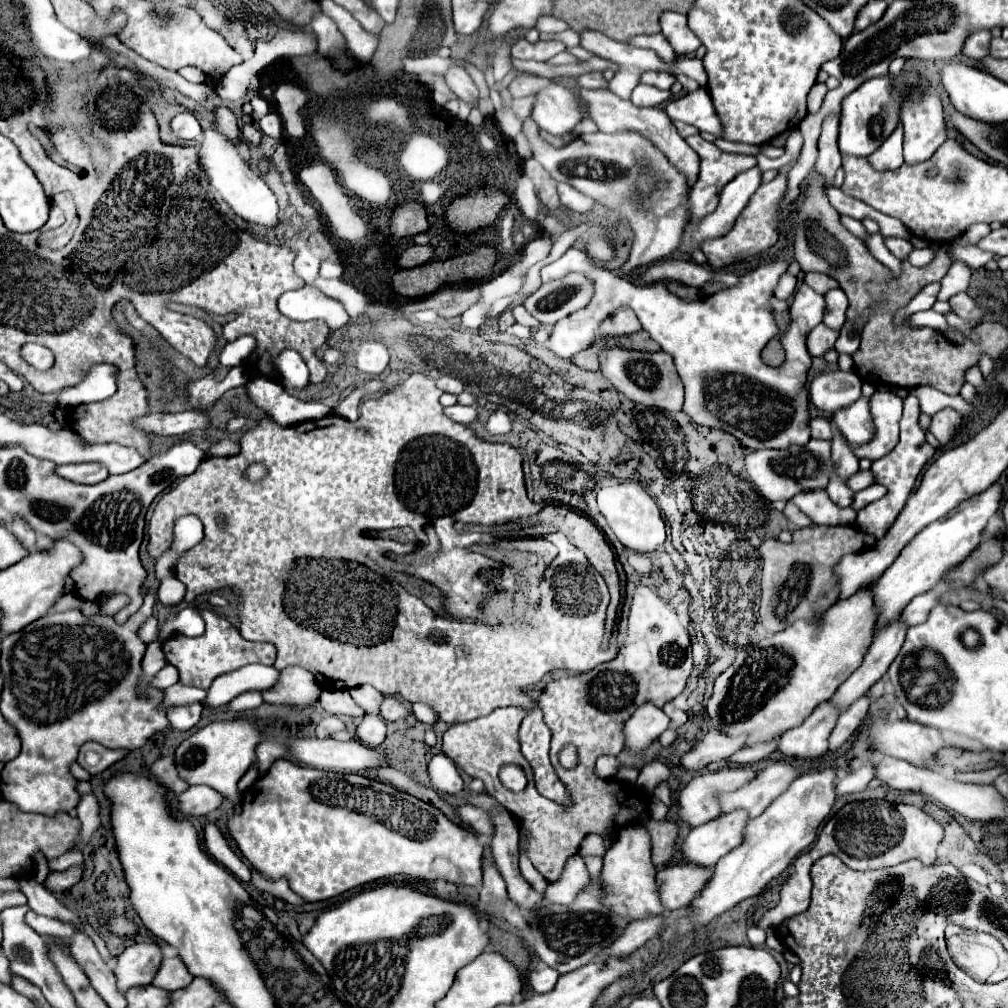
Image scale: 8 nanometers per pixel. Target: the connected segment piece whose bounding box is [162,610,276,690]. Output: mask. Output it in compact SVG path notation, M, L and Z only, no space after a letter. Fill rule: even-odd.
M202 610L202 618L206 622L206 632L200 638L186 638L186 636L174 636L162 644L162 652L166 660L178 668L180 682L188 686L196 686L202 690L208 690L212 680L220 674L232 672L246 664L266 664L272 666L276 660L276 648L268 642L250 642L240 636L240 632L226 620L210 610Z

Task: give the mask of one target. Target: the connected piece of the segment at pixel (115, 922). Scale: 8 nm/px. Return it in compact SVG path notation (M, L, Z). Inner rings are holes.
M126 915L111 919L108 926L110 931L118 936L133 935L139 929Z

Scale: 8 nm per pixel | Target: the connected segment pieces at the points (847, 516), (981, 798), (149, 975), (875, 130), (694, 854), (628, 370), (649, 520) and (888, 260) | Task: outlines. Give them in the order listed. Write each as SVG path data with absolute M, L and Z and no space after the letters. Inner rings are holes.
M810 490L798 492L792 502L814 522L822 526L838 526L838 524L854 524L856 510L852 508L838 508L826 490Z
M878 754L872 760L872 766L874 766L874 778L880 780L882 784L886 784L894 790L902 790L902 792L920 792L926 796L934 796L936 802L940 802L946 808L952 808L954 812L958 812L970 820L1002 820L1002 818L1006 818L1006 812L1004 812L1006 800L1002 800L1002 796L996 792L996 788L992 784L984 784L984 786L962 784L962 782L946 778L940 772L924 770L924 768L912 766L910 762L894 760L884 754Z
M142 942L126 948L112 968L118 982L118 992L126 994L130 988L148 986L158 972L160 962L162 952L156 944Z
M904 72L898 86L892 86L890 78L872 78L866 80L858 90L854 90L846 100L842 100L842 116L840 116L840 136L838 148L840 154L850 156L870 156L896 128L900 120L900 100L908 86L914 86L922 80L918 72Z
M736 810L732 814L722 816L720 820L712 820L692 828L680 848L682 862L702 868L714 868L714 864L722 856L742 844L744 824L746 812Z
M620 346L602 350L598 354L600 372L604 378L608 378L618 392L622 392L626 398L630 398L636 404L642 406L654 406L662 408L666 406L668 412L682 410L684 402L684 388L680 382L680 376L676 372L674 360L666 352L640 352L640 350L626 350Z
M626 480L614 486L604 486L598 492L598 508L602 516L606 518L608 526L616 534L616 538L622 542L622 546L634 550L634 552L654 552L666 538L666 524L660 516L660 510L652 496L646 494L646 490L636 480Z
M872 234L870 240L868 240L868 244L870 244L872 256L874 256L878 262L882 262L882 264L892 272L894 278L898 278L898 276L902 274L902 262L884 246L882 234Z

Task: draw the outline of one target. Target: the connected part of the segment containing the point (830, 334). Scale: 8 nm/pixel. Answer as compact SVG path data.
M818 324L806 336L806 348L808 348L810 356L822 356L826 350L830 350L834 346L836 338L838 338L836 330L830 330L824 324Z

